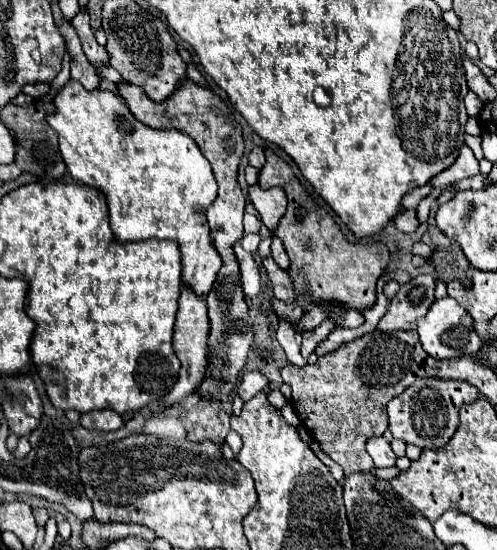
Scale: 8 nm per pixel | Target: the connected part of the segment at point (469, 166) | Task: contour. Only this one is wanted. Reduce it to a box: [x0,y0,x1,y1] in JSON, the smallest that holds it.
[431,145,479,189]

